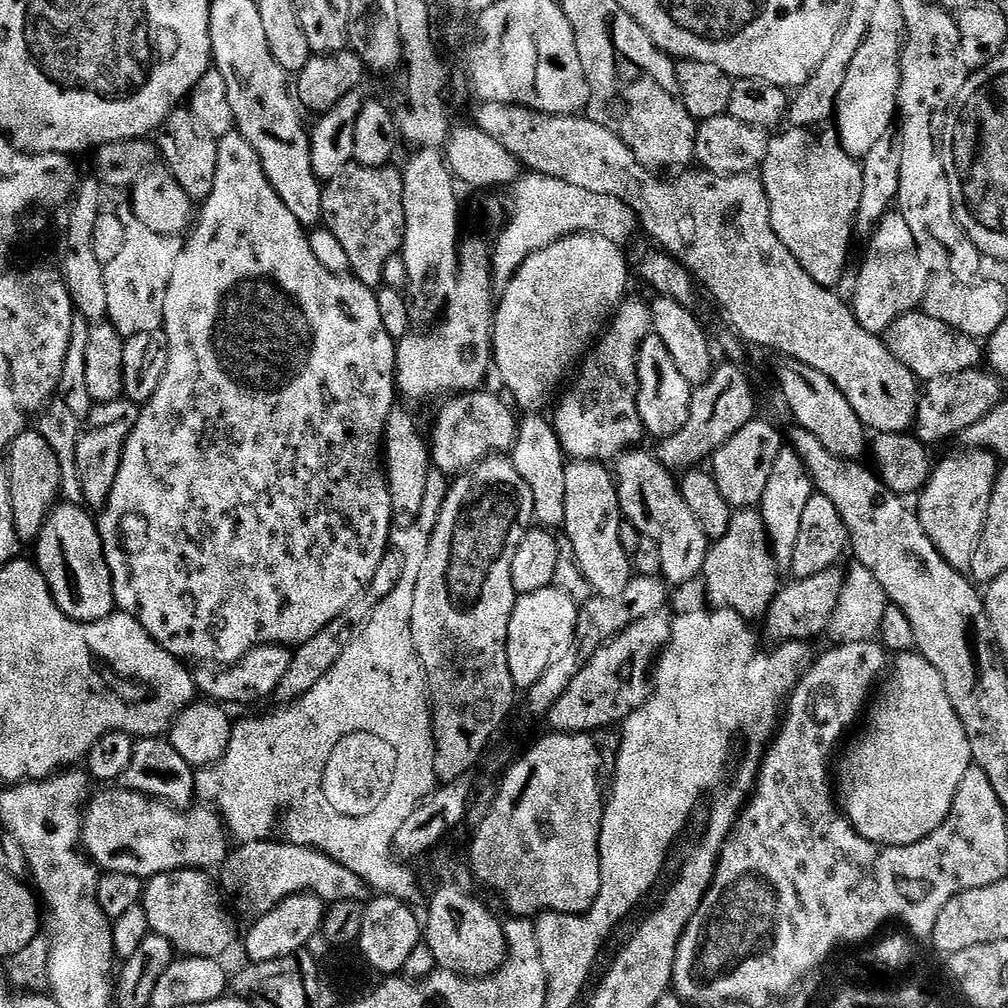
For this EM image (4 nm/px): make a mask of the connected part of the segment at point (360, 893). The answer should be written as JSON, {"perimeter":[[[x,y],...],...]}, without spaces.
{"perimeter":[[[259,840],[254,843],[237,845],[229,851],[224,863],[219,867],[220,878],[218,884],[221,893],[229,902],[233,913],[242,916],[246,922],[264,917],[274,907],[280,905],[288,897],[296,896],[300,892],[310,892],[319,897],[326,904],[334,901],[359,900],[365,901],[370,894],[368,884],[358,878],[352,870],[342,867],[340,863],[334,862],[324,852],[314,848],[300,847],[297,844],[290,844],[285,840]]]}

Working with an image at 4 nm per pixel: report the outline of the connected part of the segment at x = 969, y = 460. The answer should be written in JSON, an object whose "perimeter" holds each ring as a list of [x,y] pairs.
{"perimeter":[[[961,447],[961,452],[952,452],[935,461],[928,482],[919,493],[918,519],[922,530],[934,542],[944,561],[952,568],[967,573],[972,566],[972,555],[980,541],[988,503],[996,485],[998,460],[992,453],[981,448]]]}

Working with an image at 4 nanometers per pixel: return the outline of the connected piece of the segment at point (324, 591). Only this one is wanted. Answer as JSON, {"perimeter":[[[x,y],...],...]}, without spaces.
{"perimeter":[[[233,130],[216,140],[218,150],[218,174],[214,174],[214,190],[202,201],[201,210],[194,227],[187,233],[183,241],[178,258],[174,262],[173,273],[170,274],[170,282],[164,298],[164,322],[162,336],[166,341],[166,355],[164,357],[164,373],[162,374],[154,394],[147,404],[140,409],[134,430],[124,444],[124,453],[118,466],[118,476],[114,478],[114,488],[110,490],[110,496],[106,507],[99,513],[98,525],[101,542],[104,547],[105,562],[112,576],[113,598],[115,607],[122,612],[128,612],[146,630],[146,634],[152,640],[176,657],[181,662],[197,660],[200,666],[231,666],[237,664],[250,649],[257,646],[299,646],[310,642],[322,626],[334,622],[338,614],[342,614],[364,592],[364,588],[374,578],[374,570],[378,570],[378,562],[382,562],[384,553],[389,551],[394,527],[394,513],[392,499],[388,494],[388,477],[382,467],[382,445],[384,442],[384,430],[388,427],[388,419],[393,412],[396,400],[398,401],[398,389],[396,387],[396,345],[392,335],[382,326],[382,313],[378,311],[378,298],[376,292],[362,283],[361,280],[349,278],[344,274],[328,272],[308,245],[306,230],[286,210],[286,202],[278,198],[274,186],[266,178],[262,170],[262,164],[254,148],[240,137],[239,132]]]}

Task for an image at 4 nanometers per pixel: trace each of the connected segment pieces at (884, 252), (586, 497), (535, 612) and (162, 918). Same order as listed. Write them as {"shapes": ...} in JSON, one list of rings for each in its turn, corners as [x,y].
{"shapes":[[[[890,210],[880,219],[867,244],[868,253],[860,264],[856,285],[852,288],[850,307],[862,330],[884,334],[899,316],[917,311],[923,305],[930,273],[922,266],[922,258],[918,258],[914,234],[910,234],[910,226],[906,226],[899,210]]],[[[572,460],[565,467],[566,514],[562,532],[568,535],[568,544],[572,547],[572,556],[584,575],[584,580],[597,596],[622,594],[631,582],[634,569],[630,554],[620,542],[620,493],[613,473],[608,472],[603,463],[595,460]]],[[[553,586],[534,590],[534,594],[526,594],[517,599],[514,606],[514,614],[510,618],[510,630],[508,631],[508,665],[510,666],[510,678],[516,684],[517,689],[526,690],[546,674],[546,666],[550,666],[556,659],[558,650],[563,649],[574,638],[576,623],[578,622],[578,604],[572,601],[564,592],[559,592],[559,587]]],[[[195,868],[163,872],[145,883],[142,903],[149,929],[157,936],[166,937],[175,951],[187,956],[219,959],[234,942],[233,917],[219,887],[207,876],[205,871]]]]}

